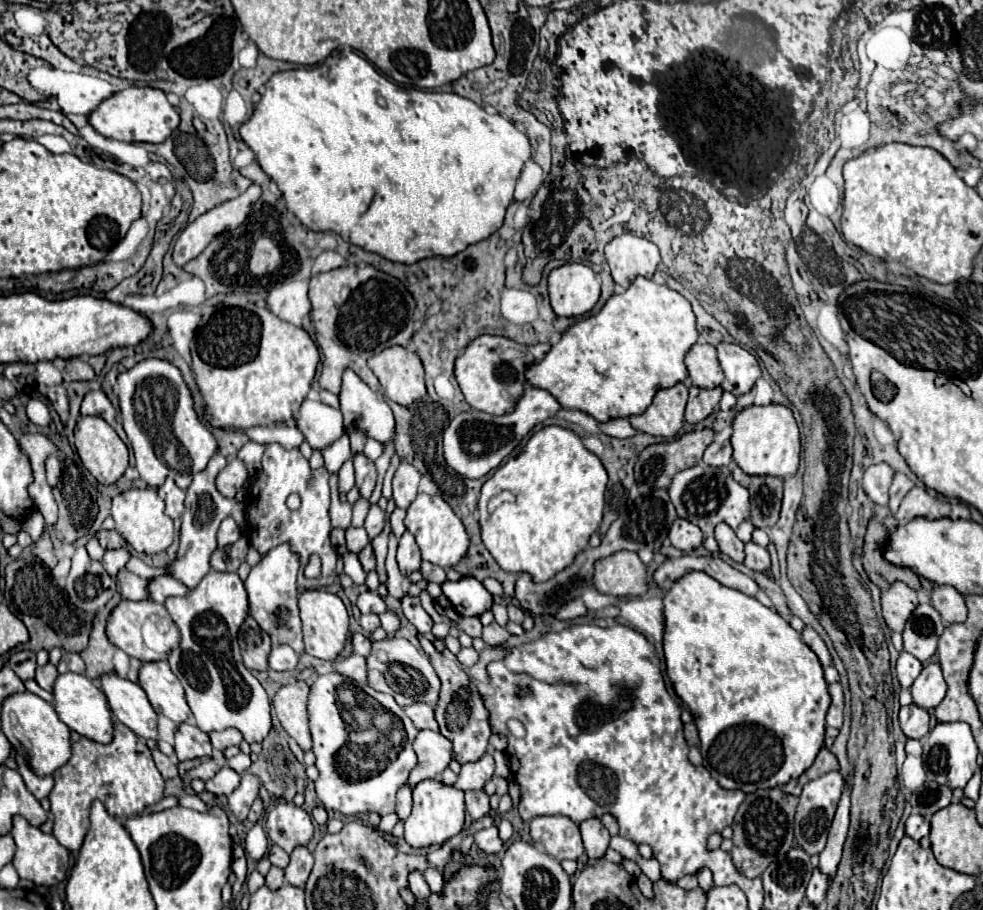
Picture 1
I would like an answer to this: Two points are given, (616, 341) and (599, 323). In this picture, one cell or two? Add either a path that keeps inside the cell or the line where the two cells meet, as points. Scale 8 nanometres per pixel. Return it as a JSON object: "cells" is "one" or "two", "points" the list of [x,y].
{"cells":"one","points":[[608,329]]}

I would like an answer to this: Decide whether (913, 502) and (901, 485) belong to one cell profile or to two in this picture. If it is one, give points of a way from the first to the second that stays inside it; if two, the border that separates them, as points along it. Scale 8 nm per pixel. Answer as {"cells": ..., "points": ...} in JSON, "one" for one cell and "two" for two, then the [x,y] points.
{"cells":"two","points":[[895,515],[897,513],[897,510],[899,509],[899,506],[902,504],[903,498],[907,495],[907,492],[910,492],[916,485]]}

